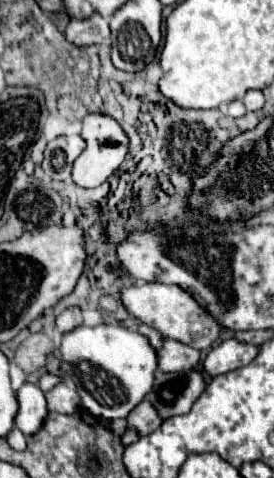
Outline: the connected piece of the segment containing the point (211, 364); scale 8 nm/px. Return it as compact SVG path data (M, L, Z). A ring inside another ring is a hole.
M234 338L222 342L220 346L212 348L212 352L204 360L204 372L208 376L226 374L230 370L238 370L246 364L250 364L258 354L258 346L242 344Z

